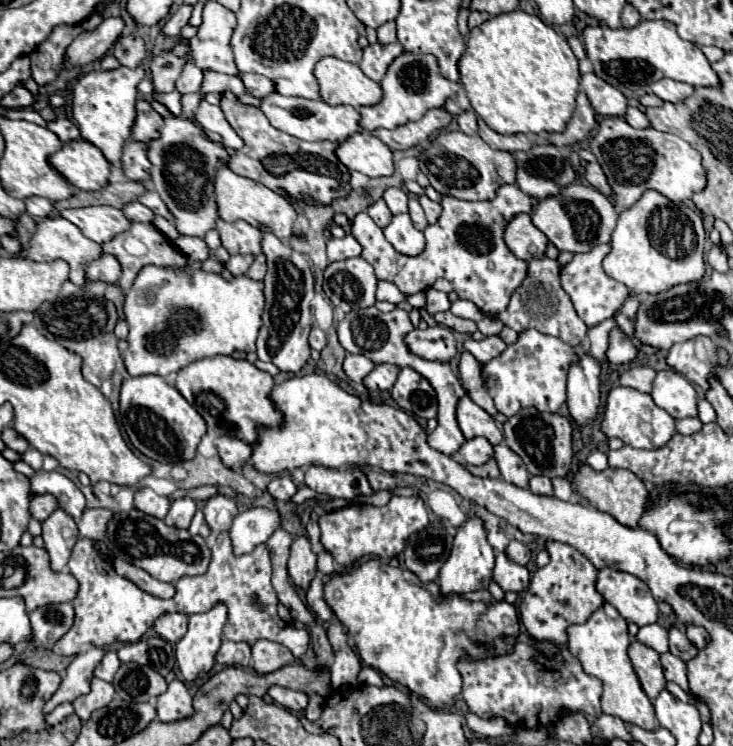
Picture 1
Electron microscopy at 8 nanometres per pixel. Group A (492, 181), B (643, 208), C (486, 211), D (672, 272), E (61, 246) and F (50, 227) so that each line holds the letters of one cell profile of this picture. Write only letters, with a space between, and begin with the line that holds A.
A
B D
C
E F

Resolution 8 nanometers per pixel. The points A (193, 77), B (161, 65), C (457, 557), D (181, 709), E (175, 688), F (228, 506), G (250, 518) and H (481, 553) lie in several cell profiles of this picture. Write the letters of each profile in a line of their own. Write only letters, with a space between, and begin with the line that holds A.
A
B
C H
D E
F
G

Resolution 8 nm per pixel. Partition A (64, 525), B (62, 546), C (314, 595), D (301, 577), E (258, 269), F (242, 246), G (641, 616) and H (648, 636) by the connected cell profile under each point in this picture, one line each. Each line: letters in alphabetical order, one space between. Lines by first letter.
A B
C
D
E
F
G
H

